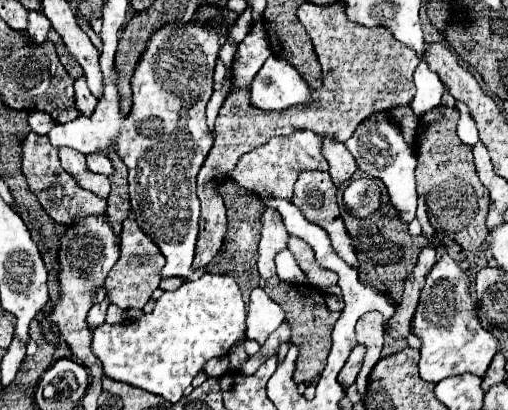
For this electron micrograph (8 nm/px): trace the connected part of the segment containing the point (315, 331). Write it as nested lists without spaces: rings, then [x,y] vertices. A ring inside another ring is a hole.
[[[271,278],[265,282],[265,292],[271,300],[275,300],[285,310],[285,322],[291,326],[289,344],[299,346],[299,356],[293,372],[293,380],[297,384],[313,382],[327,364],[327,352],[331,348],[331,330],[339,320],[339,312],[329,312],[323,300],[323,292],[309,284],[289,284],[279,278]]]

